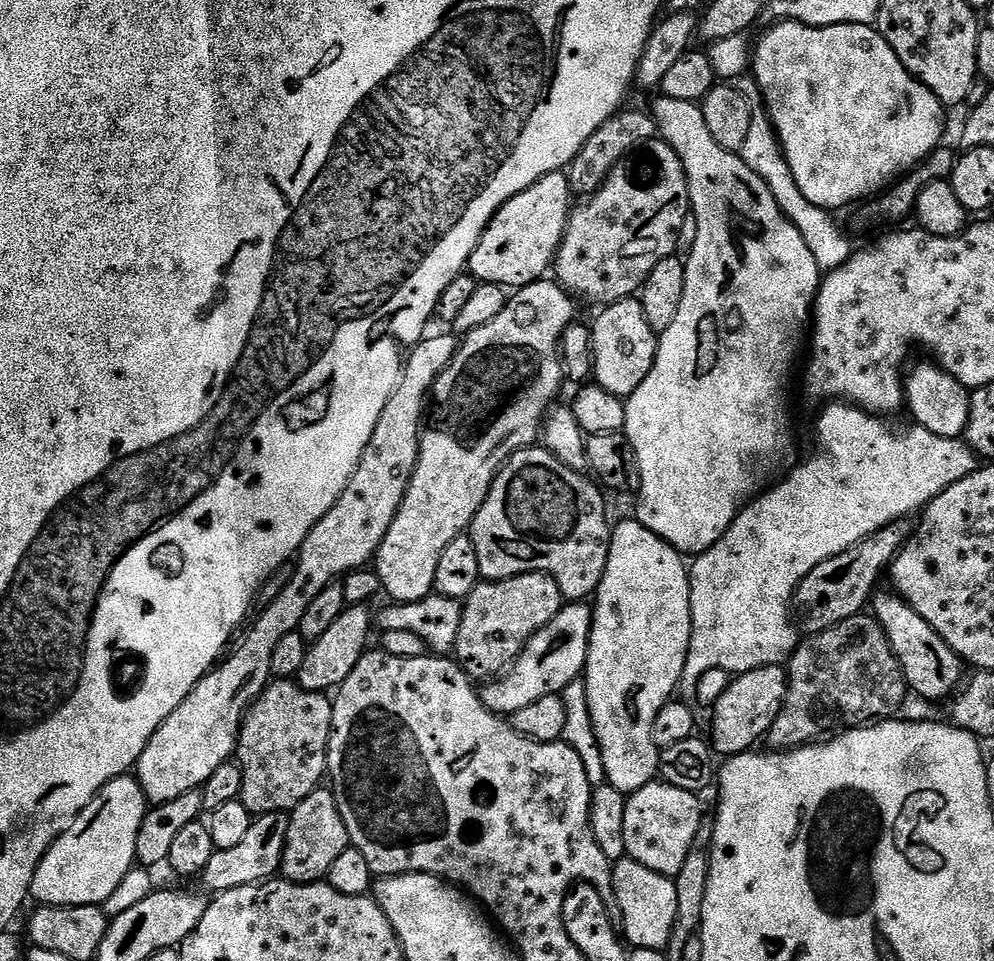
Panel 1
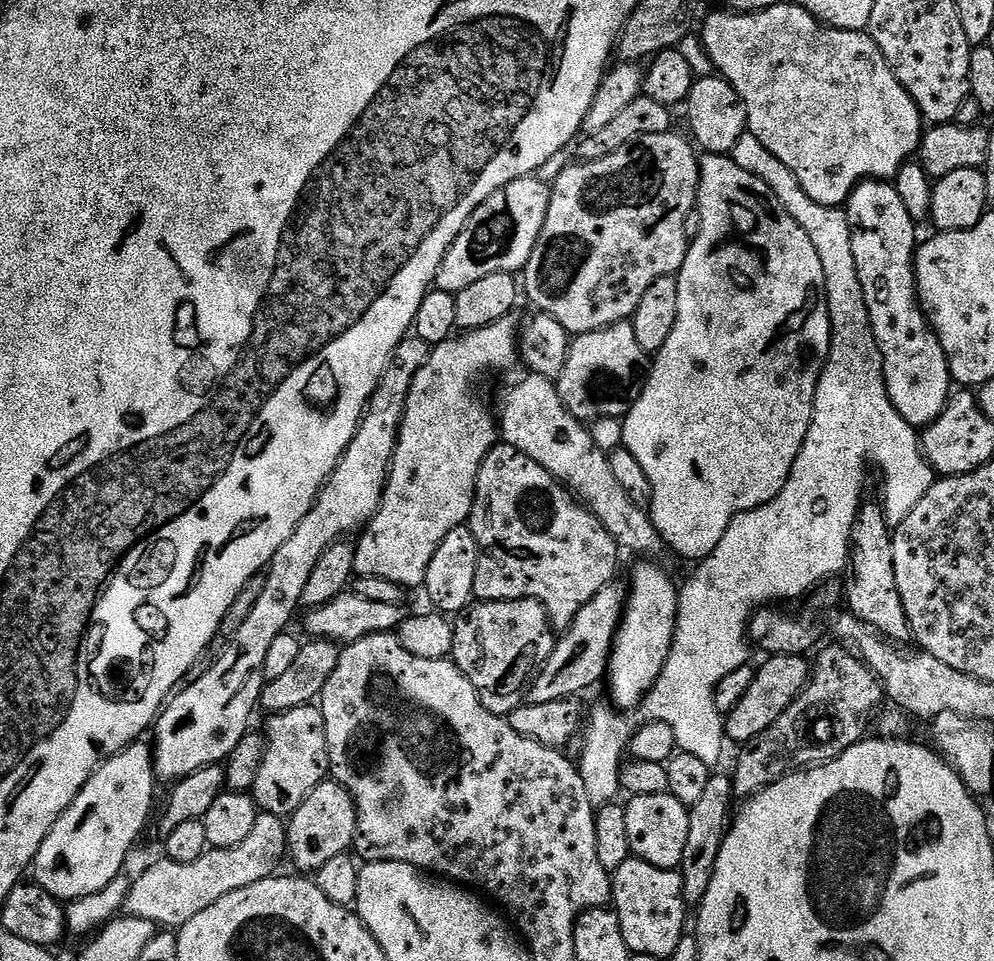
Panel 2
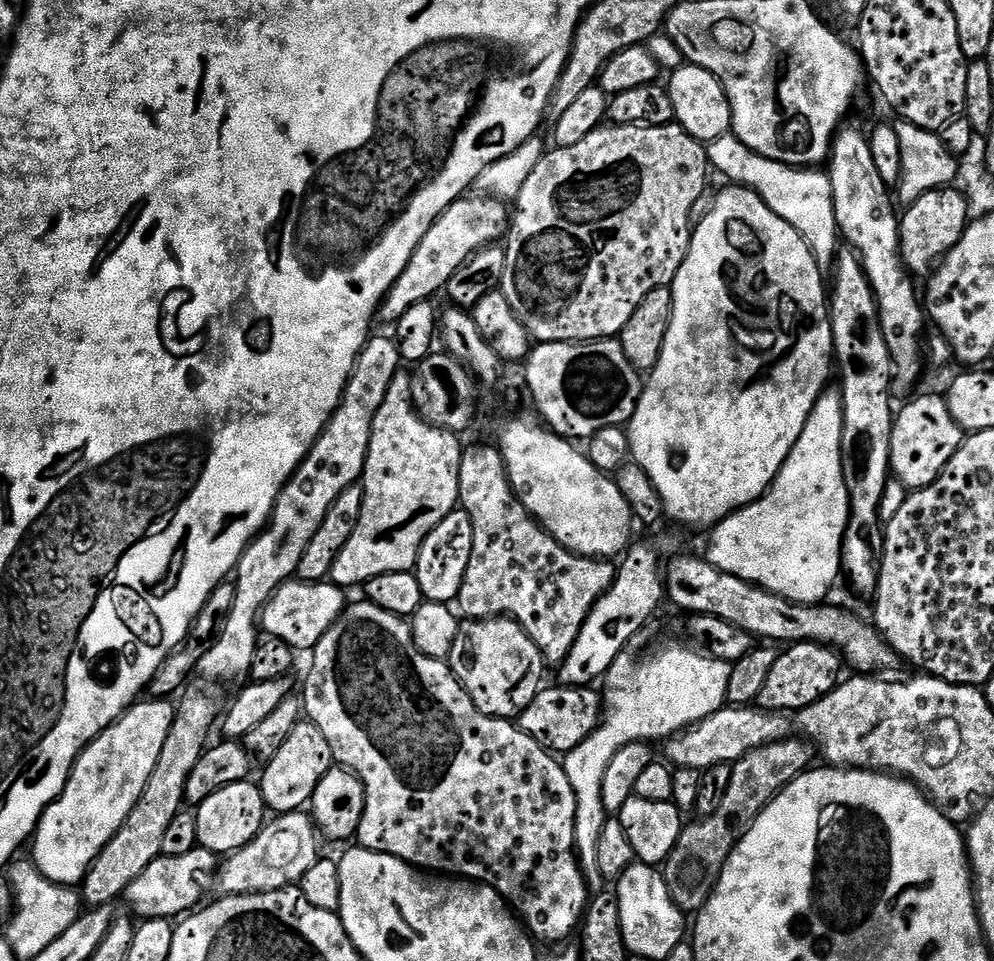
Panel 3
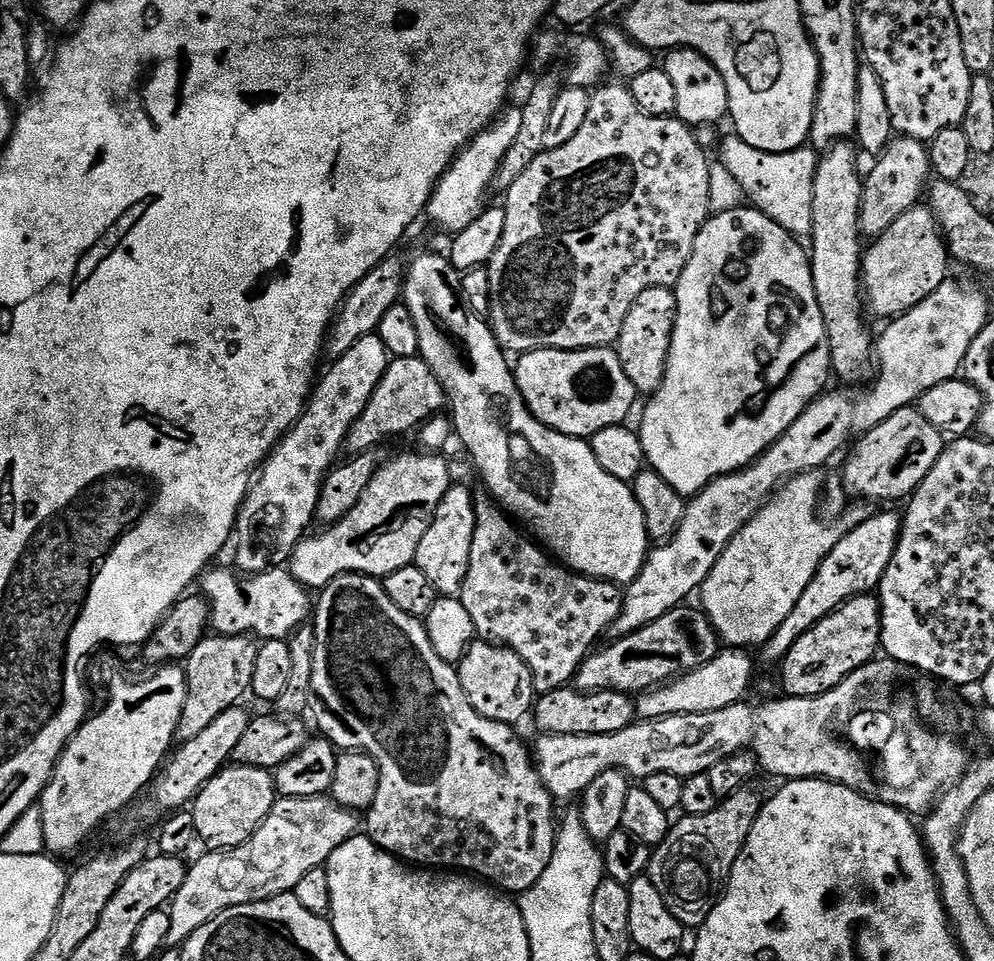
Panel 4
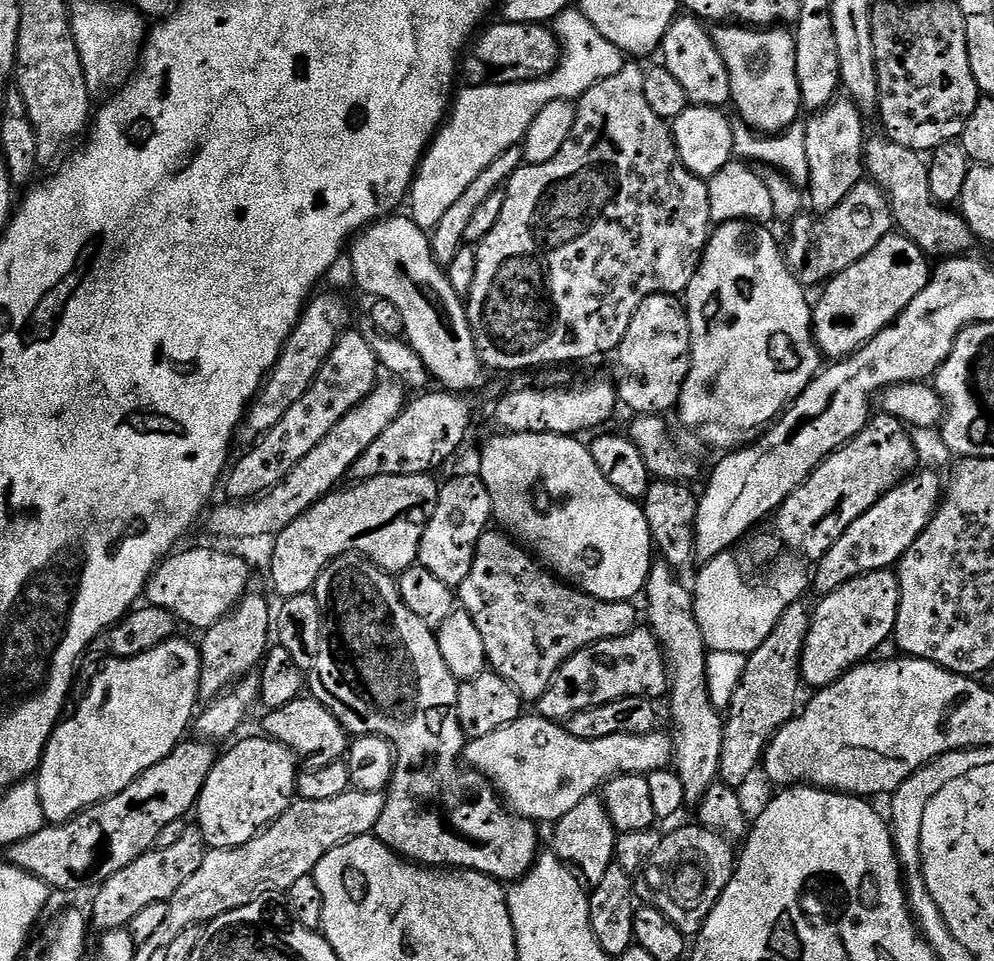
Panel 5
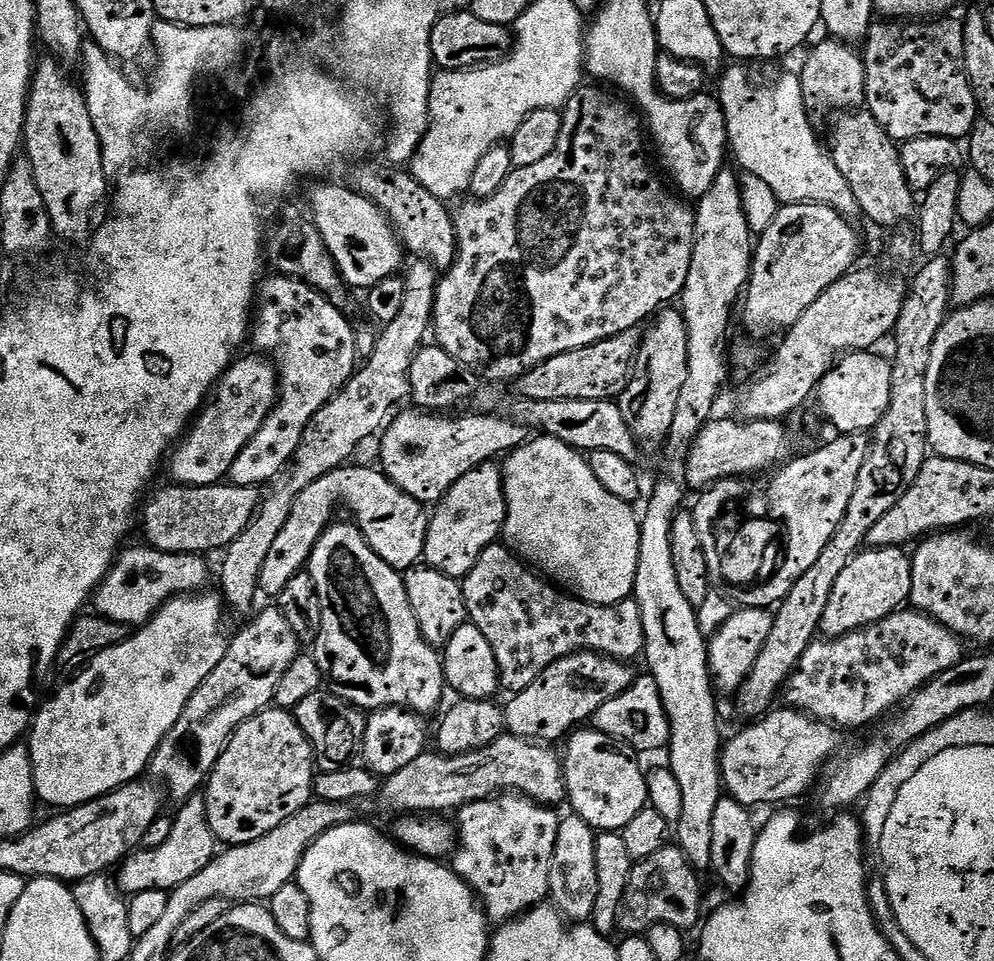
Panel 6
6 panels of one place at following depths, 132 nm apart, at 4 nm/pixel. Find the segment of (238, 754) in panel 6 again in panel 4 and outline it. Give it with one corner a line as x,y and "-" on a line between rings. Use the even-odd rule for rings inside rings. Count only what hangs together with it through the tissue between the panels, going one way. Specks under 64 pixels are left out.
237,763
221,768
220,773
196,795
196,799
190,805
199,843
204,843
203,847
208,850
227,850
242,846
242,842
250,840
253,834
260,829
277,799
276,782
269,769

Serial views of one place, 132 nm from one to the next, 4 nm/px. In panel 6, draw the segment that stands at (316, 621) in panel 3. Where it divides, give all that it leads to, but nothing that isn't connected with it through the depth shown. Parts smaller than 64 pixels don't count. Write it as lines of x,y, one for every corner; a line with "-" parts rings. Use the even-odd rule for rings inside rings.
151,546
143,547
125,551
108,579
100,585
94,596
95,611
99,615
119,624
143,626
169,601
200,594
207,589
204,587
208,584
208,564
203,555
191,552
170,554

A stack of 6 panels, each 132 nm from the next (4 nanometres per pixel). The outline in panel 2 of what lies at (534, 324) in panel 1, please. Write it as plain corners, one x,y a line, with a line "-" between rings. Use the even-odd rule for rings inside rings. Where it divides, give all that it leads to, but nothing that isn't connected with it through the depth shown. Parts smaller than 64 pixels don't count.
515,315
502,318
485,328
473,328
451,340
435,345
426,362
414,374
408,390
404,415
400,417
400,433
392,464
388,467
388,481
380,505
359,533
355,541
354,566
356,576
377,576
399,584
405,590
419,589
426,578
434,550
450,534
450,530
463,528
472,514
472,499
476,493
478,470
498,443
498,420
484,400
476,397
472,380
479,376
492,376
495,372
508,372
518,364
518,320

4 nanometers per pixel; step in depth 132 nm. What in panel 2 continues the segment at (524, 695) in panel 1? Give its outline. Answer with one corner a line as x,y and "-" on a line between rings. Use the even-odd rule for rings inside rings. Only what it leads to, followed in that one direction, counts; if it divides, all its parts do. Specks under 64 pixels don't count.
613,582
602,586
590,602
578,610
574,622
569,628
559,633
550,658
536,673
526,696
531,703
554,702
579,697
579,692
592,688
596,683
605,679
608,671
608,659
612,656
612,644
616,640
616,632
620,629
620,617
624,614
626,599
625,585

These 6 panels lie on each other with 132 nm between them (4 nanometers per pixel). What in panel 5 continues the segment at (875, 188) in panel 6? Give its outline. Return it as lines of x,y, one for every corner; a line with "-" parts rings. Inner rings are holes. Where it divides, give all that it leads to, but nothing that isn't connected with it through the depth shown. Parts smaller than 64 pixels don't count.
881,138
881,140
869,139
864,149
864,166
872,183
880,187
884,195
888,197
895,227
903,235
913,240
923,250
925,256
929,258
947,258
949,256
963,256
973,251
974,235
961,213
933,201
930,194
930,174
928,173
925,157
921,153
910,150
906,146
898,146
893,140
887,138

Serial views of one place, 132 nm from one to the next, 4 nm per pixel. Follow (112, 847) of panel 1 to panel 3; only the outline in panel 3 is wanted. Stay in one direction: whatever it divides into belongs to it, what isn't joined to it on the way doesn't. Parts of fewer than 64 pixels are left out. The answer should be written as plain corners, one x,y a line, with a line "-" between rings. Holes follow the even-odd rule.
141,699
82,750
62,794
45,810
30,844
32,863
50,882
76,886
83,881
84,875
88,873
93,862
100,857
102,850
110,842
110,838
114,838
114,834
118,834
122,822
126,822
130,810
134,810
138,798
142,798
142,794
146,790
146,782
150,782
150,774
154,774
158,754
162,754
166,734
170,734
170,726
175,717
176,704
171,699

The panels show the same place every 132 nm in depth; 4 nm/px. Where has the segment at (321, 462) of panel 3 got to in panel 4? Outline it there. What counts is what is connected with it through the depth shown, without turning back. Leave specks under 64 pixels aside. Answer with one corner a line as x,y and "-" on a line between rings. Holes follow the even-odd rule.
373,334
363,336
361,340
354,342
354,346
346,350
346,354
335,357
331,363
328,373
325,376
323,373
313,387
310,399
304,405
303,414
296,419
295,426
278,441
267,460
264,461
262,471
249,487
248,497
244,500
240,513
236,515
234,545
236,544
237,566
235,567
241,573
269,572
270,569
287,565
291,561
294,550
309,531
307,528
316,520
316,507
324,477
341,459
340,451
342,453
345,451
348,432
354,426
354,422
358,422
362,410
366,410
366,402
374,398
374,390
378,390
378,384
386,374
390,357
386,346
382,346
382,338

